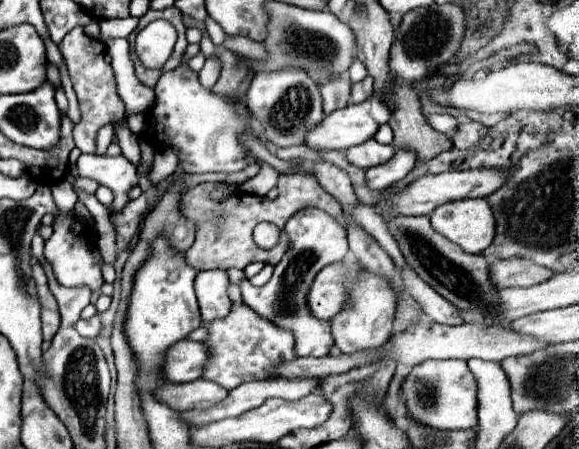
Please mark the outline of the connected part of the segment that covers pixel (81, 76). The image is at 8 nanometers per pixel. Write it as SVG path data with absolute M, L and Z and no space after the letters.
M74 27L72 31L68 31L60 43L62 45L58 45L58 49L64 55L64 61L68 65L68 73L70 73L74 91L78 95L80 113L82 113L82 121L74 127L74 141L80 151L94 153L98 129L106 123L116 123L120 117L124 117L124 103L122 103L120 95L116 93L116 81L114 81L112 67L102 59L105 53L103 43L86 37L82 27Z

